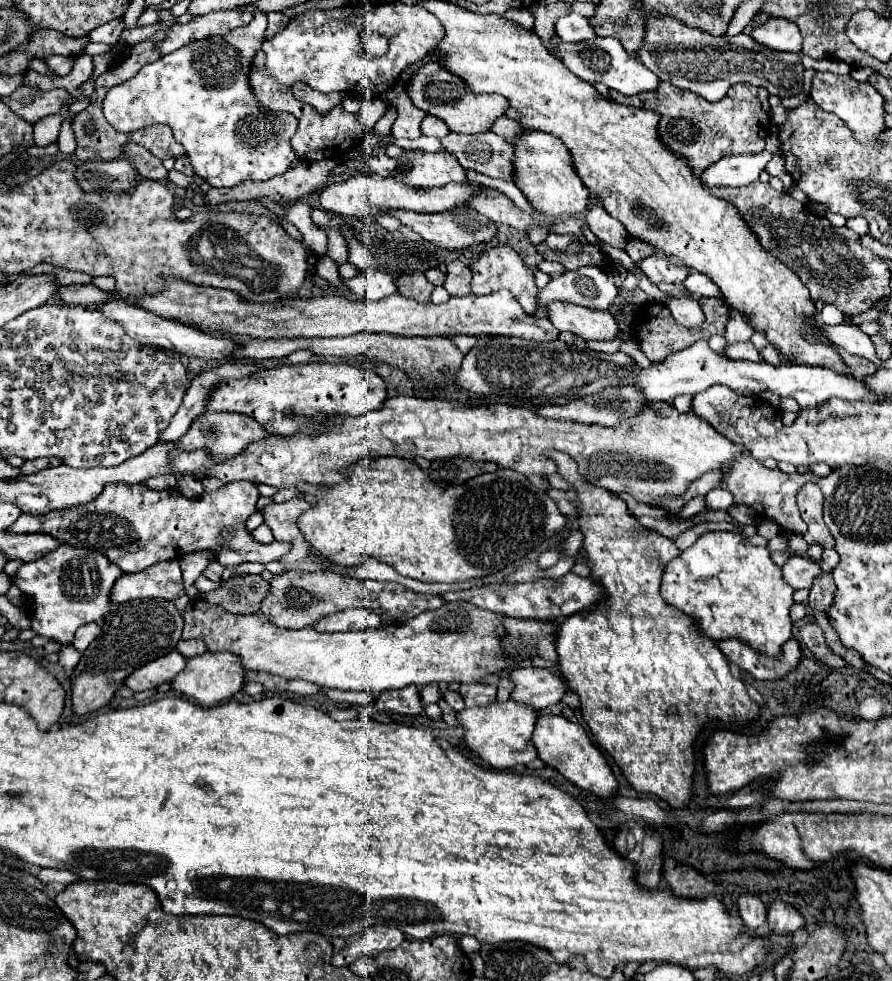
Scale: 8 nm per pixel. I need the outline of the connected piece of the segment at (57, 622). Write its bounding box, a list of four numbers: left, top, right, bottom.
[14,544,124,644]

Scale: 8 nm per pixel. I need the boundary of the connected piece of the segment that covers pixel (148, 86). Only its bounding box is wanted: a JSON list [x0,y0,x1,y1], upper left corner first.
[104,12,298,188]

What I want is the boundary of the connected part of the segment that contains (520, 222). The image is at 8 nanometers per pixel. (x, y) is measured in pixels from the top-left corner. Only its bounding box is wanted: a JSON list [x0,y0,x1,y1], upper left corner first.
[468,188,536,232]

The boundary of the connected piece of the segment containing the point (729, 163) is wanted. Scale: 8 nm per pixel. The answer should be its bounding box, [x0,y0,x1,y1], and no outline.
[700,152,772,188]

